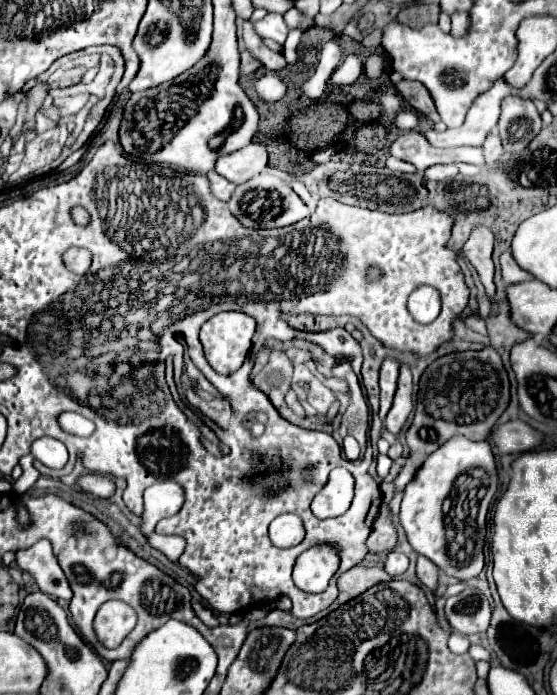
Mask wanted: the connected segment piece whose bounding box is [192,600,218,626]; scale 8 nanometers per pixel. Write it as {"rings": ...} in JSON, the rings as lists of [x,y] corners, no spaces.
{"rings":[[[194,600],[194,602],[192,602],[192,606],[194,606],[196,616],[198,616],[206,626],[218,626],[218,620],[216,620],[214,612],[212,612],[208,606],[204,606],[204,604],[202,604],[202,602],[198,602],[198,600]]]}

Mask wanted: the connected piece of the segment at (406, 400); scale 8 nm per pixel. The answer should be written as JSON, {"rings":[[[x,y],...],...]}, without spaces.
{"rings":[[[402,366],[400,368],[400,378],[398,378],[398,390],[396,390],[396,396],[394,396],[394,404],[384,420],[388,432],[392,434],[400,434],[406,426],[406,420],[414,408],[414,400],[412,400],[412,374],[408,370],[408,366]]]}

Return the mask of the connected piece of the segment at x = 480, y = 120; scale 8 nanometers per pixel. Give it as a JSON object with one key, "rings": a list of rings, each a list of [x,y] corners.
{"rings":[[[500,78],[488,92],[478,96],[466,116],[466,122],[462,124],[462,132],[452,130],[450,134],[454,146],[482,146],[486,134],[498,124],[502,98],[510,96],[510,92],[510,84]]]}

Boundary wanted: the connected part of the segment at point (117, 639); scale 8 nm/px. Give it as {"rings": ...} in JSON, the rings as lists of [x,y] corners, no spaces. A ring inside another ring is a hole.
{"rings":[[[120,600],[104,602],[94,620],[94,630],[98,630],[98,638],[102,638],[102,642],[106,642],[106,646],[110,648],[118,646],[134,630],[134,626],[134,610]]]}

